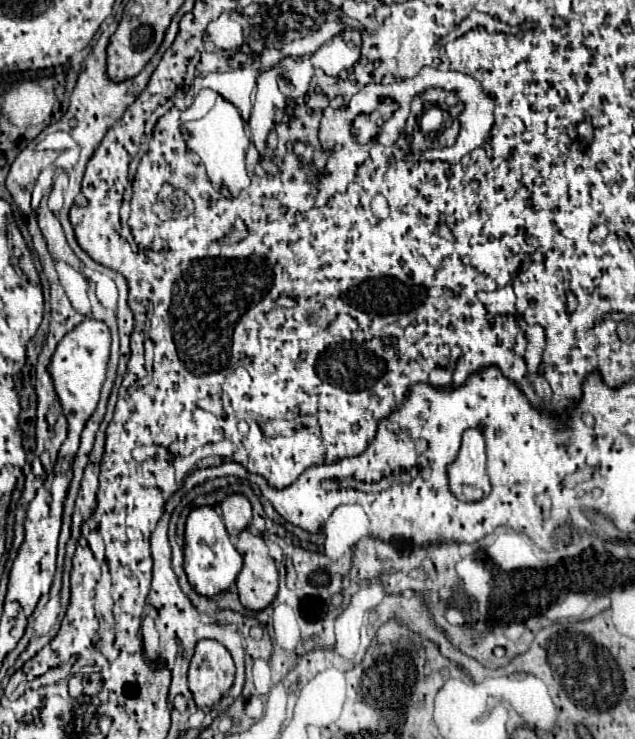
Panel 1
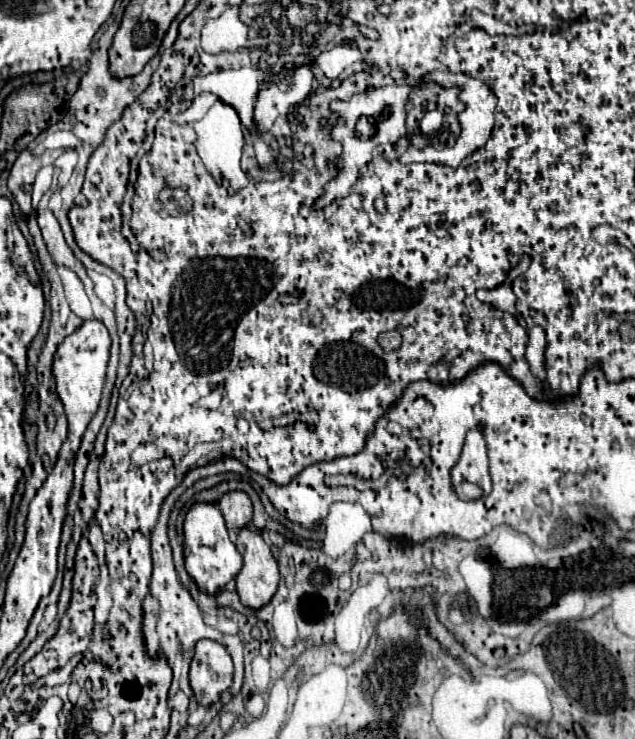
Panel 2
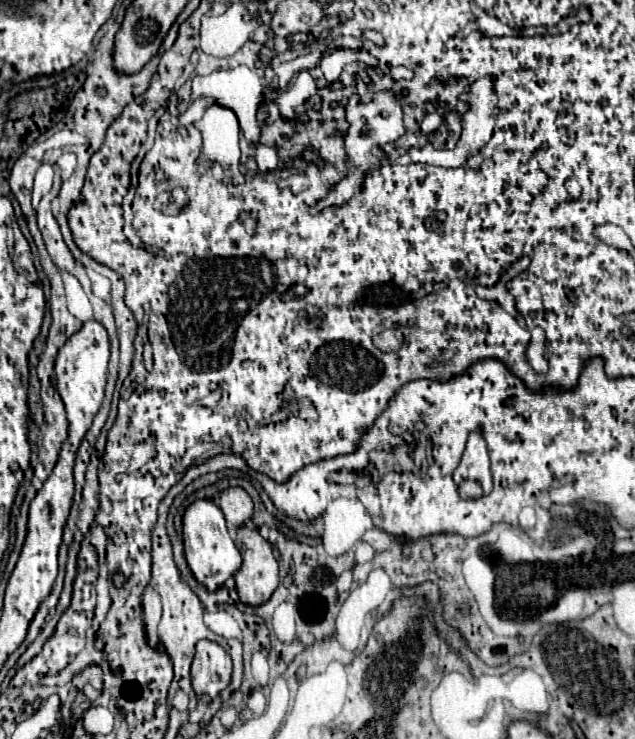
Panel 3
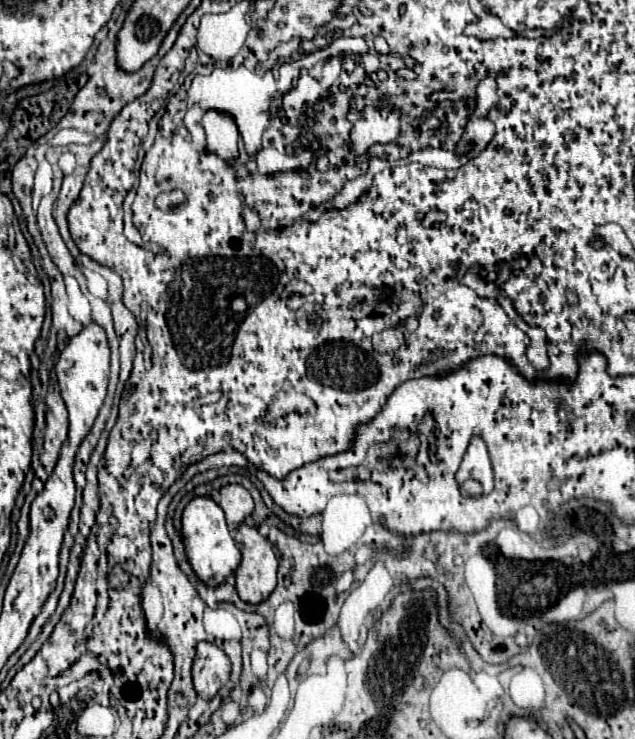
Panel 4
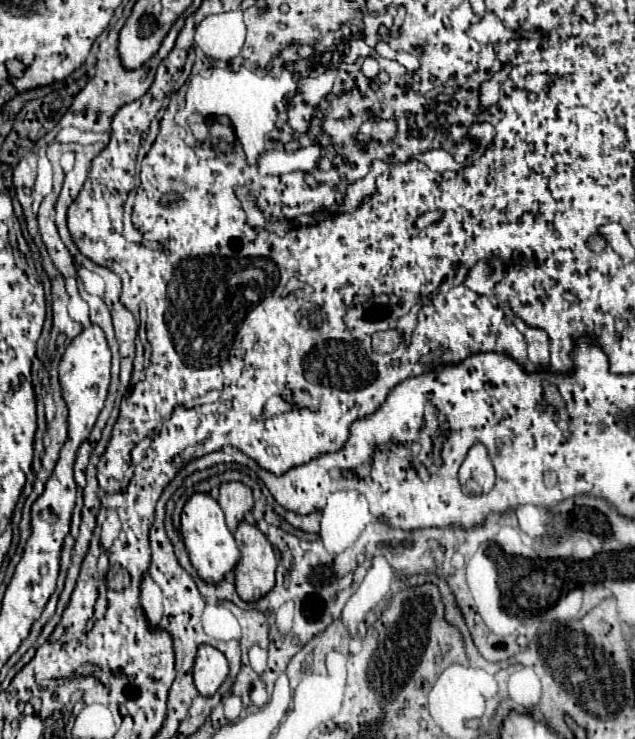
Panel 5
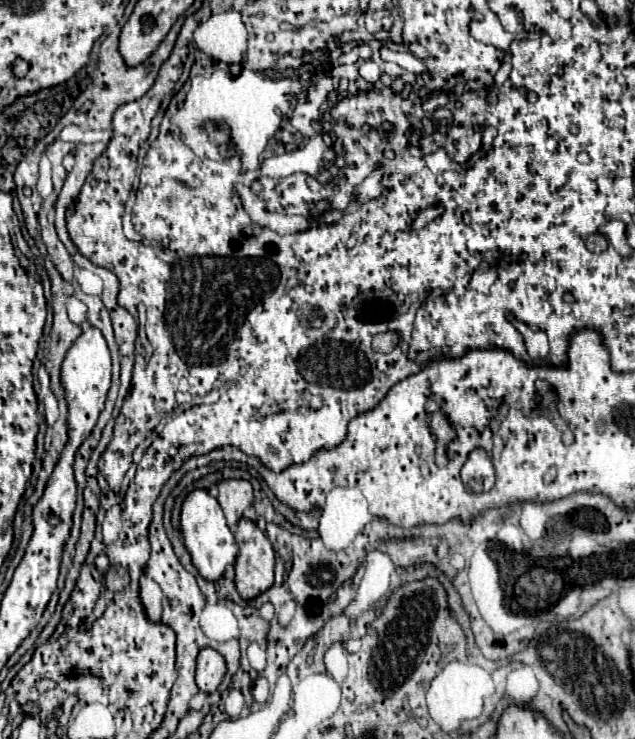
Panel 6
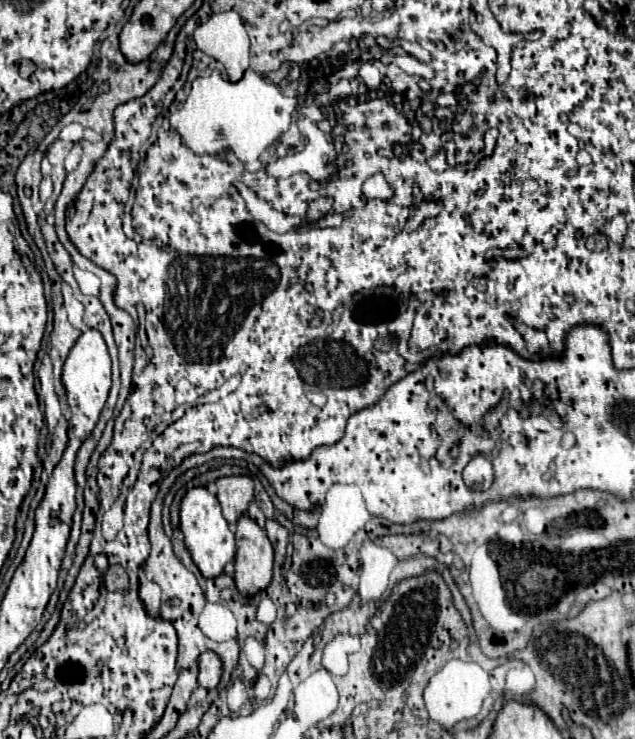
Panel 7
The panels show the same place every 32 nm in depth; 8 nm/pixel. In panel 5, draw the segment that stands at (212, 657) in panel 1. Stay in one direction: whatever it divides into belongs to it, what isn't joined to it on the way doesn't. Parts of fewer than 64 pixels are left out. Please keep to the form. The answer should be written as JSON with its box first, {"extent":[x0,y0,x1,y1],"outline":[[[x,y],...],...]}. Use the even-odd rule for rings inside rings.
{"extent":[194,646,228,696],"outline":[[[200,646],[194,666],[194,684],[198,692],[202,696],[212,696],[224,682],[226,674],[228,674],[226,656],[212,646]]]}

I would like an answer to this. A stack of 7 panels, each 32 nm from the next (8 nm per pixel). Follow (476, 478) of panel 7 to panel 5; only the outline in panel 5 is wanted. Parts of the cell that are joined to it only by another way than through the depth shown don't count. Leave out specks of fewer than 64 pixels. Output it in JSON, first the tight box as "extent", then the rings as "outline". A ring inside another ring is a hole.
{"extent":[458,444,494,494],"outline":[[[474,444],[460,466],[458,478],[466,494],[488,493],[494,486],[494,468],[482,444]]]}

